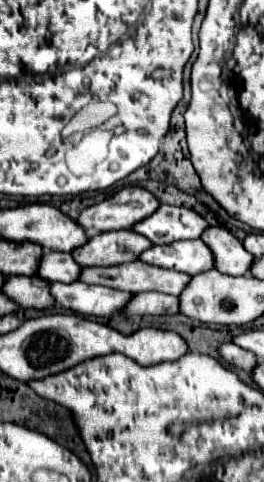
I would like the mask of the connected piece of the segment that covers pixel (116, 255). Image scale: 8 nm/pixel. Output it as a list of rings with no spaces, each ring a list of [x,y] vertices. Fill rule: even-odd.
[[[118,230],[118,232],[102,232],[90,238],[84,246],[72,252],[74,260],[80,266],[116,266],[134,262],[140,258],[144,250],[152,248],[152,242],[138,232]]]

